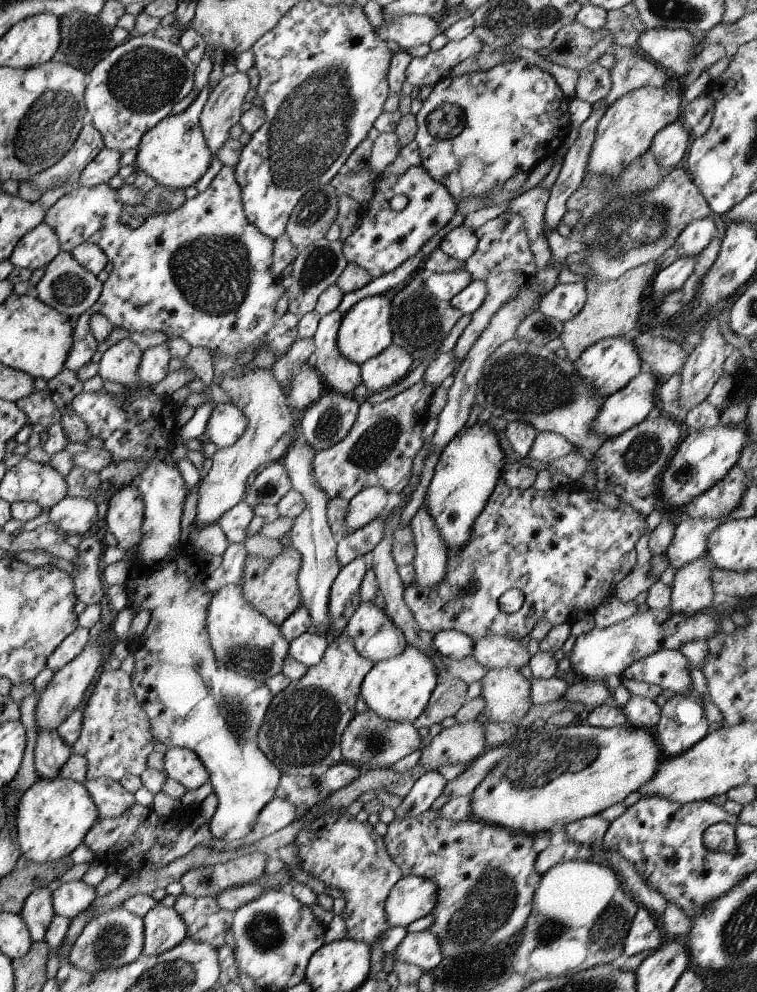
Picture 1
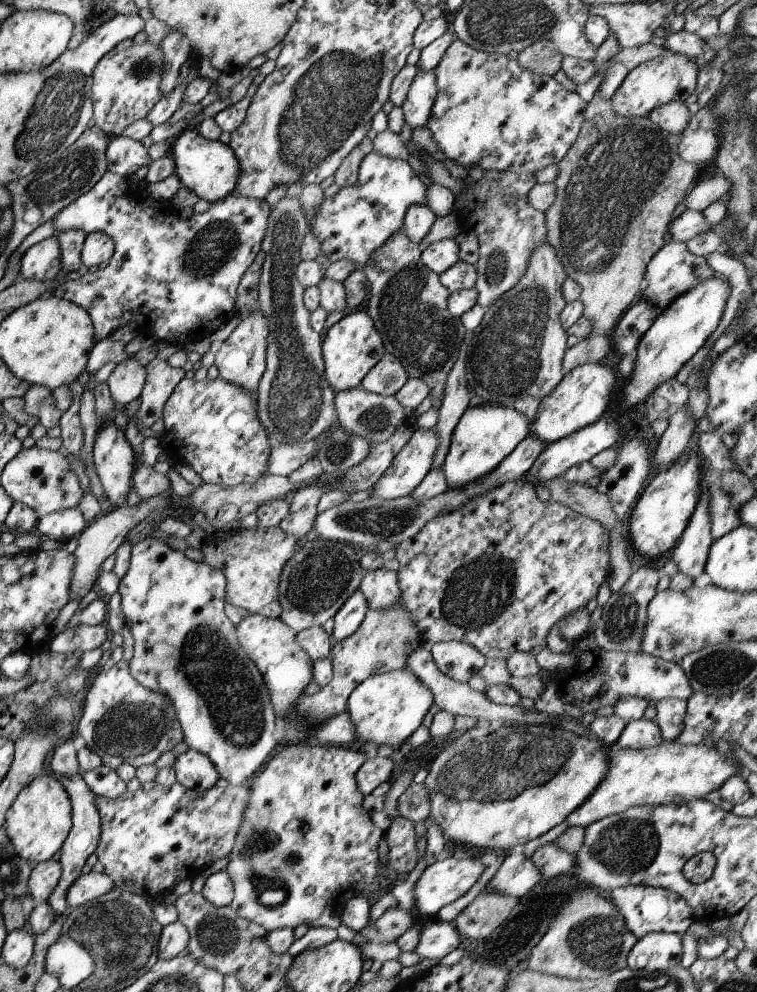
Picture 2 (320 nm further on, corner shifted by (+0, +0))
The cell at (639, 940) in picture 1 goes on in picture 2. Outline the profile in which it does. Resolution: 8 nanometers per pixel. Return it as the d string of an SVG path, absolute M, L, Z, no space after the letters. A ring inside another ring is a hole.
M627 885L613 889L607 895L615 908L621 913L627 930L641 938L647 933L679 933L682 935L687 930L693 919L692 910L687 906L682 896L672 893L661 887L650 887L645 885Z

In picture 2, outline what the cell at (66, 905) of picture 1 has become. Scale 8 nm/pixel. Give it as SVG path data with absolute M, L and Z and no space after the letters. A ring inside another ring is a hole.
M104 872L81 873L67 889L66 903L69 908L76 907L109 892L112 888L114 884Z

